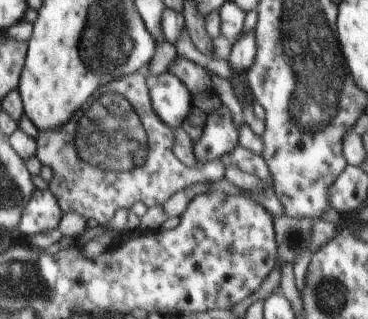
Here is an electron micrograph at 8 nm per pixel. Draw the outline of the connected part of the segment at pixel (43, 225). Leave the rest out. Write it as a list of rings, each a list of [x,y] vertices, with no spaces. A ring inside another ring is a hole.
[[[37,190],[25,206],[16,230],[21,230],[27,236],[59,228],[64,213],[56,194],[51,190]]]

